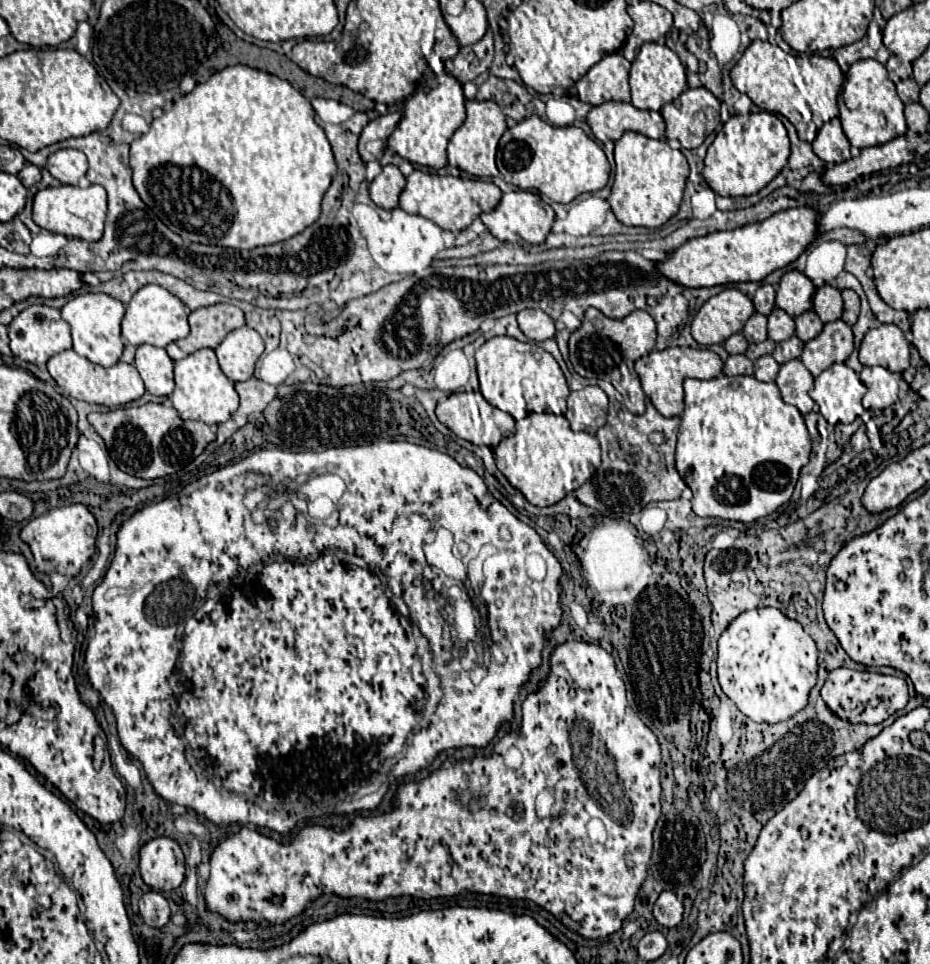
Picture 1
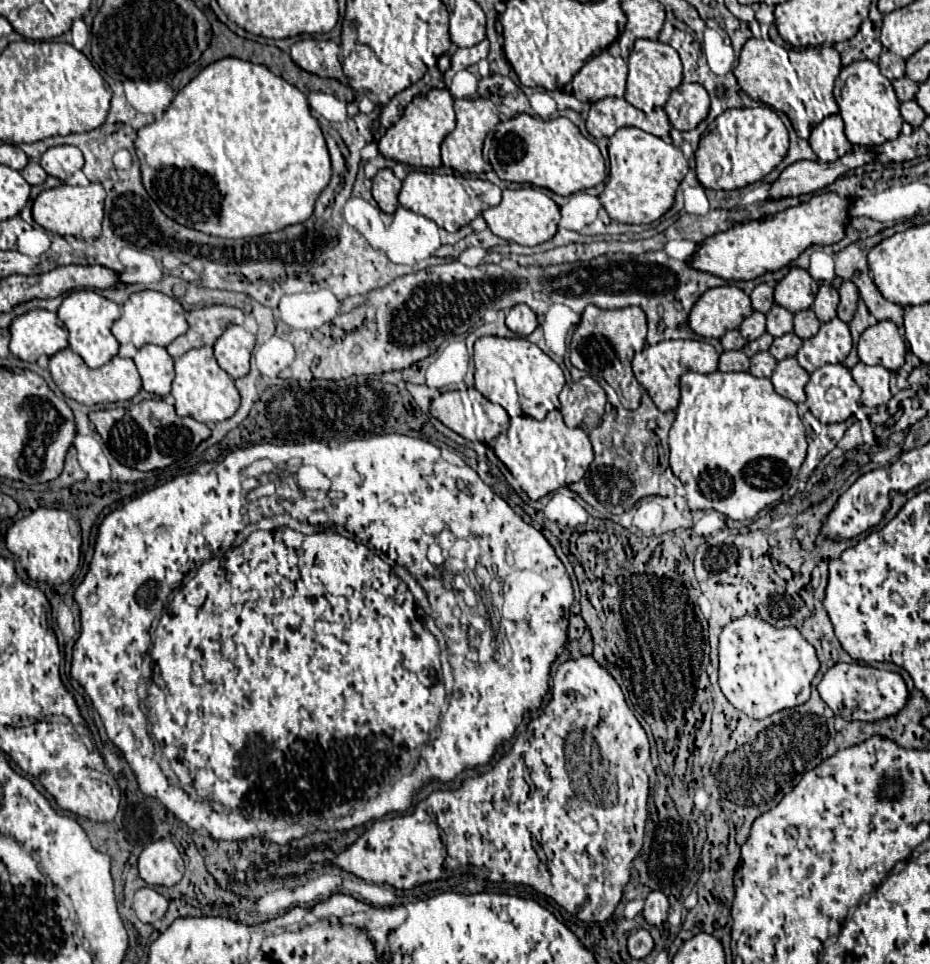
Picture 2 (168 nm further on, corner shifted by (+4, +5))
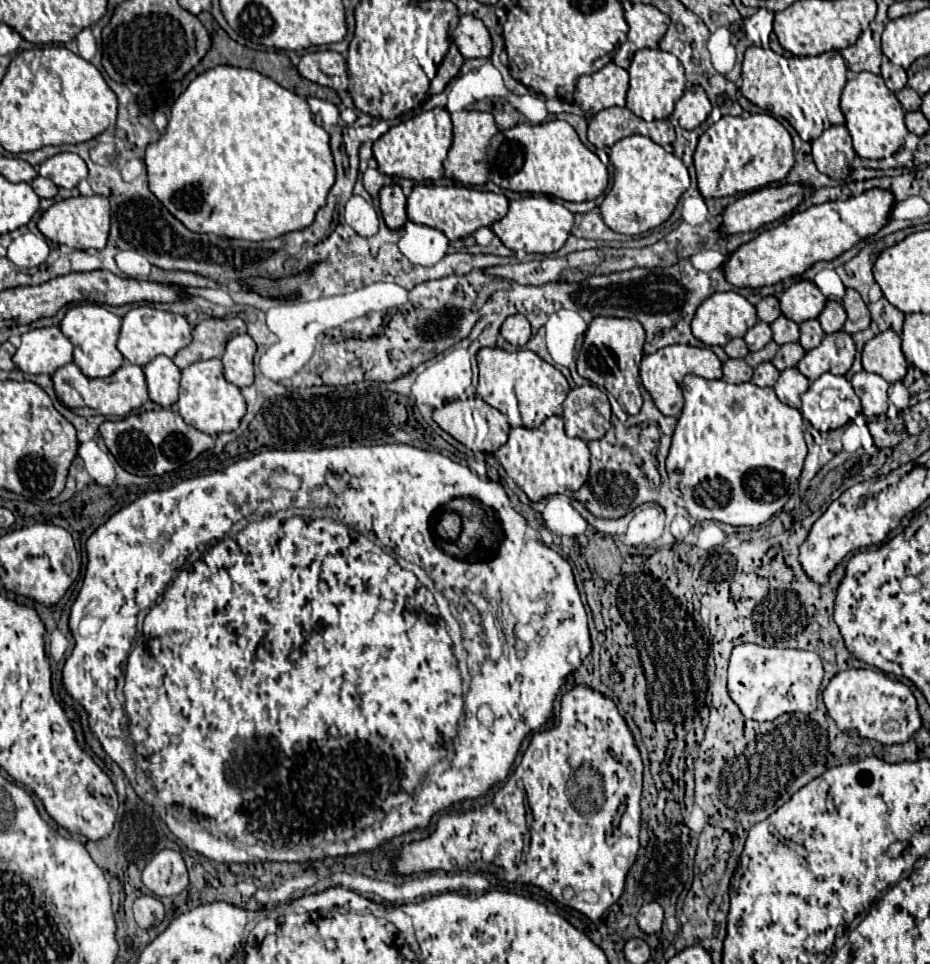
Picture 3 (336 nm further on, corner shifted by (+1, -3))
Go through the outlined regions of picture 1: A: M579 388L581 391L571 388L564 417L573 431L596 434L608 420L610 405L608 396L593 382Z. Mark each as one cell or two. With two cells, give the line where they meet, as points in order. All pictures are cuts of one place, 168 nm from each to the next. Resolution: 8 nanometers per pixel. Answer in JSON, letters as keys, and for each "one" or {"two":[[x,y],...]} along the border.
{"A":"one"}

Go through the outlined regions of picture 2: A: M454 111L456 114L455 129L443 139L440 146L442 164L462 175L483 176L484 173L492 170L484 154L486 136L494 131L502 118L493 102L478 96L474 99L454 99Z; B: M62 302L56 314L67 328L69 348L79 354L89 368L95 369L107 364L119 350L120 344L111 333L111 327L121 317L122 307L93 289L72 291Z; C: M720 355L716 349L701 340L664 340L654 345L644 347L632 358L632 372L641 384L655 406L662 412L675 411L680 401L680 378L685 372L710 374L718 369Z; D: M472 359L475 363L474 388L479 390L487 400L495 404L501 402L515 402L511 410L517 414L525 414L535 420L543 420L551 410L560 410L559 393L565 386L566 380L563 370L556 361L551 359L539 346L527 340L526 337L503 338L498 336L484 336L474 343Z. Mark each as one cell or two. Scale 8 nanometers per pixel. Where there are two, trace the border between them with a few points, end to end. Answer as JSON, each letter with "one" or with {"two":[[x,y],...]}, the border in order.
{"A":"one","B":"one","C":"one","D":"one"}

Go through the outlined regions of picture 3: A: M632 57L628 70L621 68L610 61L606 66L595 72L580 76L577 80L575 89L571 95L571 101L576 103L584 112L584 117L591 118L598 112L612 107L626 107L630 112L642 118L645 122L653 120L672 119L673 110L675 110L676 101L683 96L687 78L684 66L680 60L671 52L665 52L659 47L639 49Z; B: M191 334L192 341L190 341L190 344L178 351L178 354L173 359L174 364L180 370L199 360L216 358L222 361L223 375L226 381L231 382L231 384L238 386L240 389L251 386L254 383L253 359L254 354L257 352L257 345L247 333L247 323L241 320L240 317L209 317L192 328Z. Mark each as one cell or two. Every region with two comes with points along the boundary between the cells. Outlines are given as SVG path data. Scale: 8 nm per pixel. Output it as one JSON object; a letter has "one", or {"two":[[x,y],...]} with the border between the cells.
{"A":{"two":[[627,70],[628,88],[625,106]]},"B":{"two":[[246,333],[238,333],[224,346],[221,359]]}}

